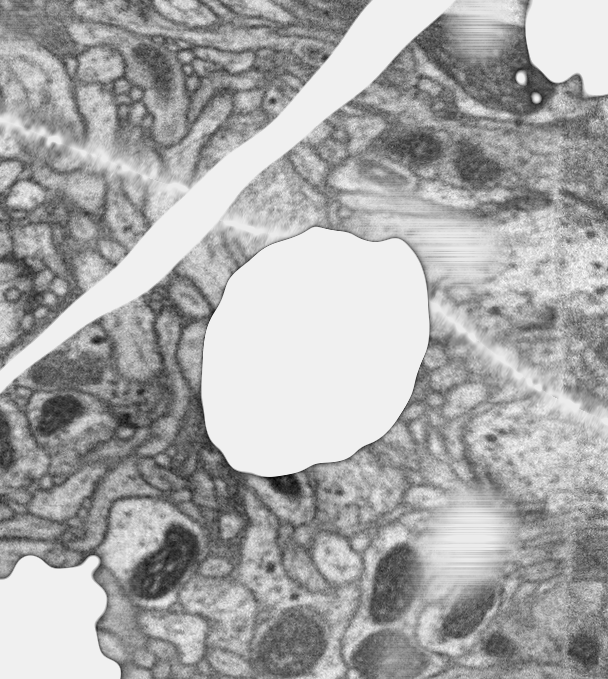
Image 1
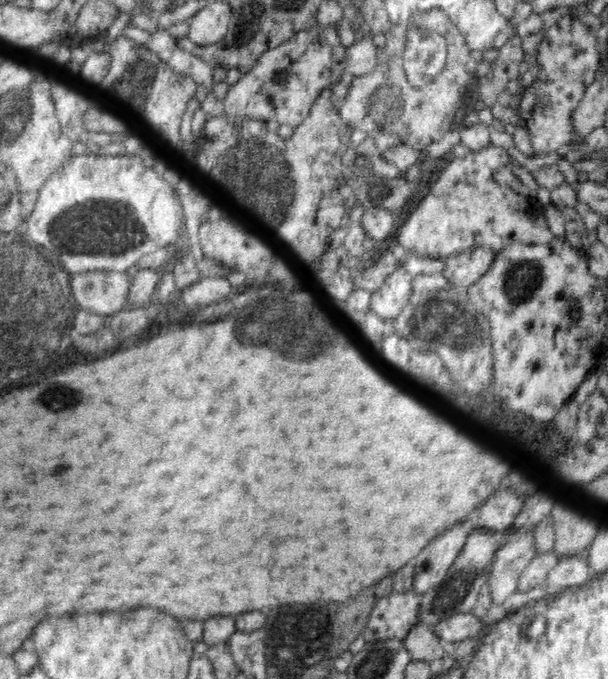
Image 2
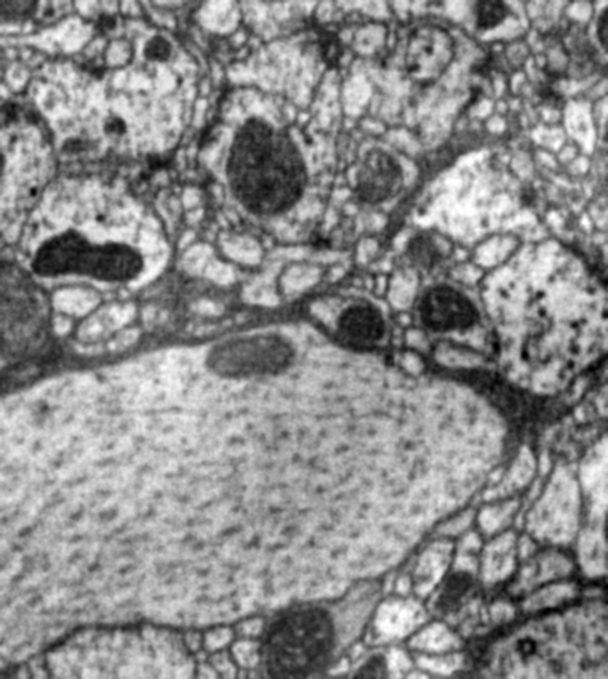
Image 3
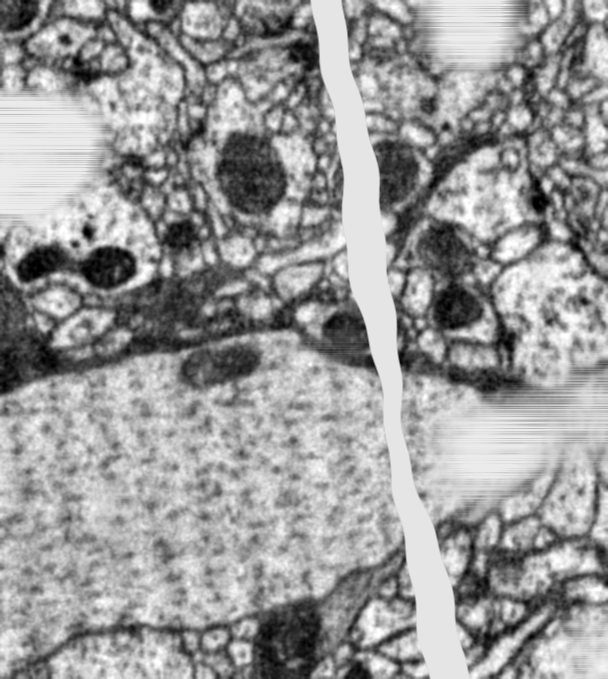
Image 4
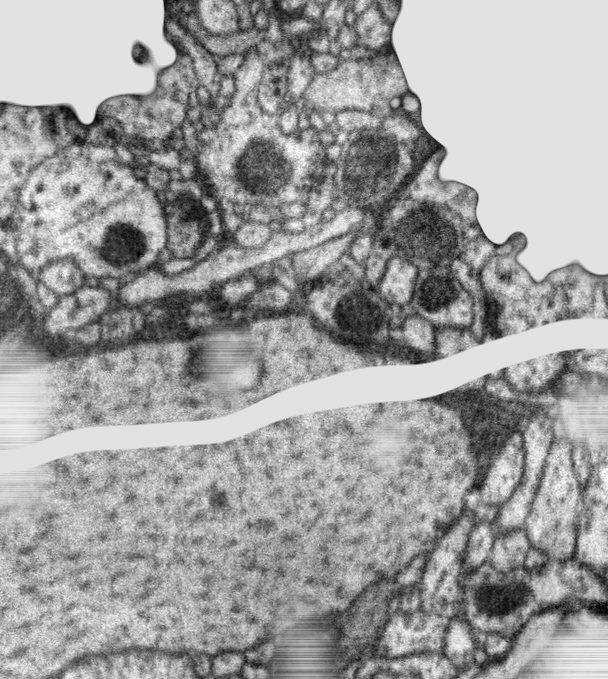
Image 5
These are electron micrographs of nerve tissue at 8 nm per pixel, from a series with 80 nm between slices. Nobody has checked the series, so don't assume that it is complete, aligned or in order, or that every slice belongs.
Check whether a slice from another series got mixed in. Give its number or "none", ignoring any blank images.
1

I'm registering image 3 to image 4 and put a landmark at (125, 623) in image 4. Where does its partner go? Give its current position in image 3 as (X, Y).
(130, 622)

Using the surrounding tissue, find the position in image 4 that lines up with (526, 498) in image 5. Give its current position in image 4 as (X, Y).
(541, 480)

